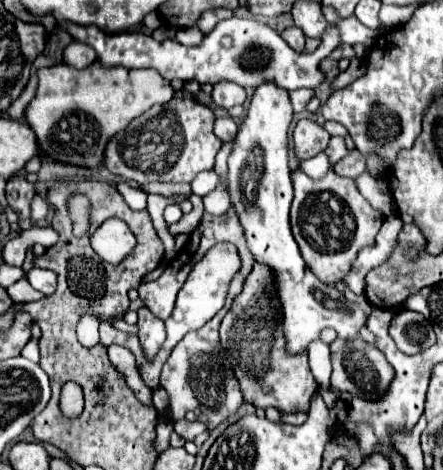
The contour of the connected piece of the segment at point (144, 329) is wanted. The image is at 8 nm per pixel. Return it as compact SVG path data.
M147 307L139 309L139 341L143 345L145 357L153 359L165 341L165 325Z

